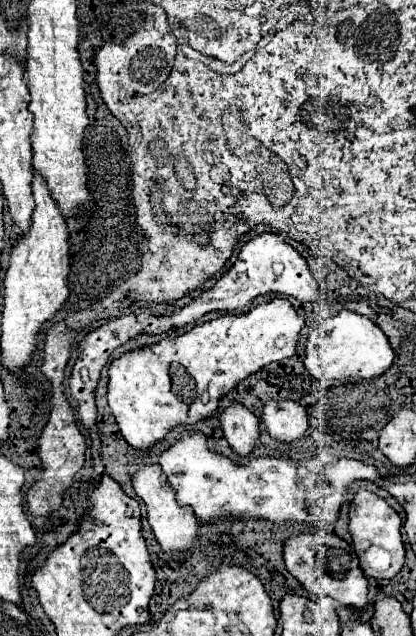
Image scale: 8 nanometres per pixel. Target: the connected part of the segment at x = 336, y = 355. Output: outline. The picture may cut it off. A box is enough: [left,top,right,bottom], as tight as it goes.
[304,310,394,380]

